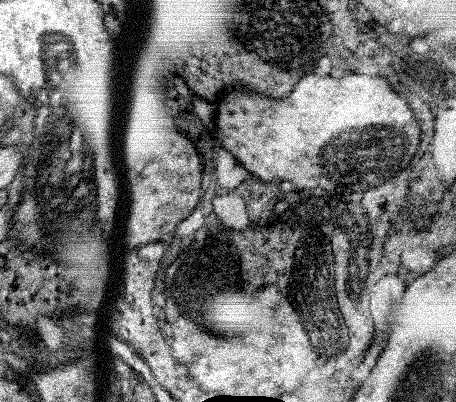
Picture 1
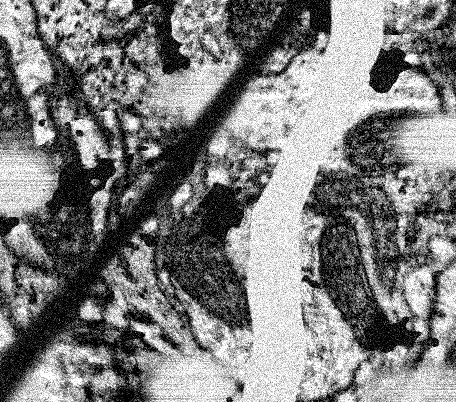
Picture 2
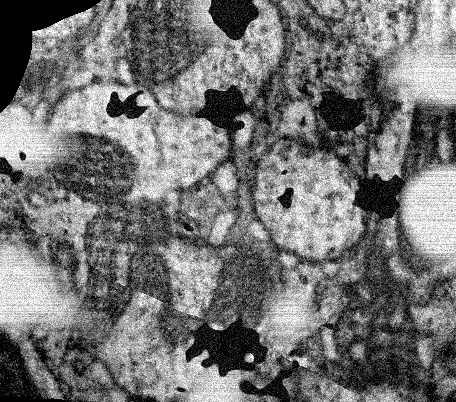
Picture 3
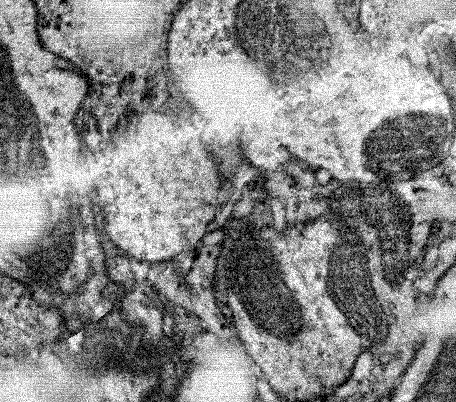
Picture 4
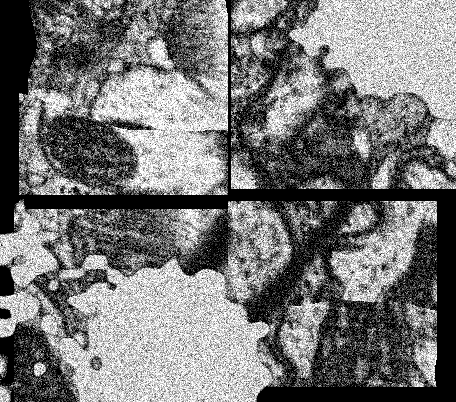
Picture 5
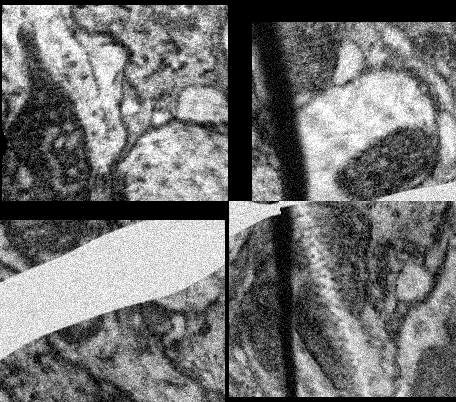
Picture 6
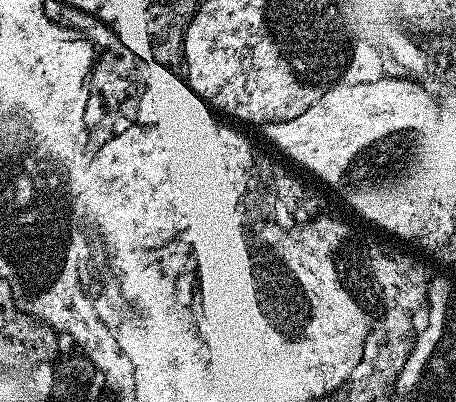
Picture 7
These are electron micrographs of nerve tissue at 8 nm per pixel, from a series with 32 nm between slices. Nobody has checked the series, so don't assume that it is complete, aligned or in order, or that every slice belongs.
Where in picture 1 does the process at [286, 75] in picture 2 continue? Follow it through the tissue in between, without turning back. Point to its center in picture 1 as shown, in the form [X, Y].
[344, 135]

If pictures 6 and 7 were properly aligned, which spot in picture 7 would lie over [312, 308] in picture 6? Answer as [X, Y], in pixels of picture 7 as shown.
[348, 247]

